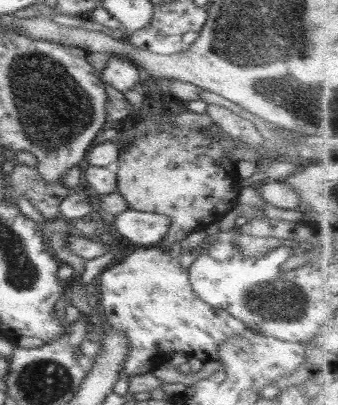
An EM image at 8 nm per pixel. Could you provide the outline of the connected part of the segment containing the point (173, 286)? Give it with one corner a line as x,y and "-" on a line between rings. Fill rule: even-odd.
145,246
137,248
123,262
111,264
99,274
97,297
101,300
101,313
115,331
121,331
131,341
131,352
123,362
123,373
139,374
152,372
155,366
170,356
174,350
188,354
191,362
200,363
219,360
219,345
231,337
243,335
247,328
243,321
228,313
227,310
212,307
199,299
191,287
186,260
171,256
168,250

